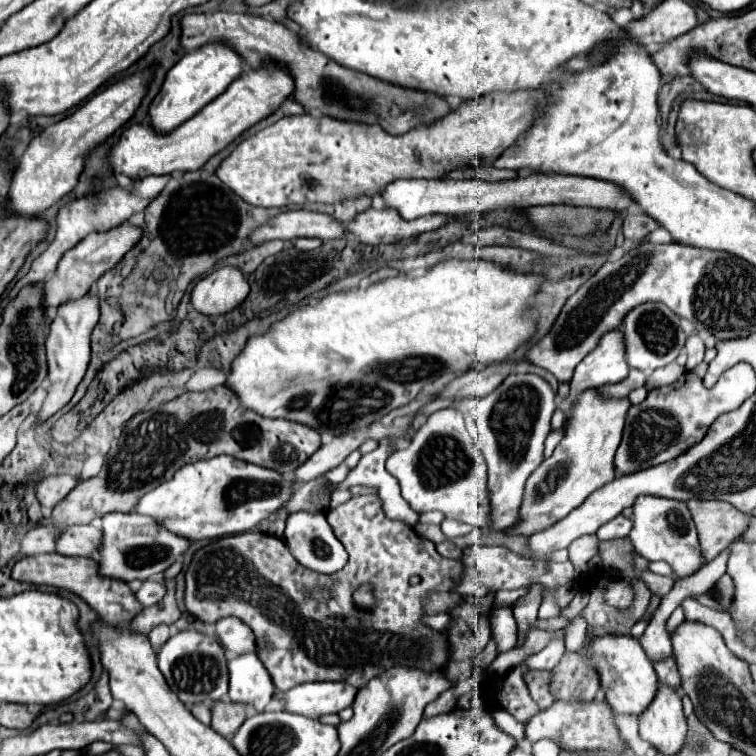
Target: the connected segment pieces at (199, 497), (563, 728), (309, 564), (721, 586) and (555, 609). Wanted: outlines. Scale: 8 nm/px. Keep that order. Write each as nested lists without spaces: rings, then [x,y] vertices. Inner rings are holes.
[[[215,456],[179,468],[171,480],[147,492],[135,512],[155,518],[161,526],[187,540],[221,538],[253,530],[269,512],[277,510],[293,492],[293,482],[279,472],[241,462],[231,456]]]
[[[605,700],[591,702],[555,702],[551,708],[539,712],[525,724],[525,736],[529,742],[537,742],[541,738],[553,740],[561,750],[605,750],[613,754],[623,754],[627,750],[625,740],[619,734],[615,724],[615,716]]]
[[[295,512],[295,514],[291,514],[287,518],[283,540],[291,548],[295,560],[301,562],[309,570],[317,570],[317,572],[323,572],[323,574],[333,574],[333,572],[341,570],[347,564],[345,546],[335,538],[331,526],[327,524],[327,520],[321,512],[317,512],[317,514]]]
[[[725,574],[723,578],[719,578],[719,582],[709,590],[709,596],[723,608],[729,610],[731,602],[733,602],[733,582],[731,576]]]
[[[552,595],[543,599],[539,611],[538,618],[547,620],[560,615],[560,608],[557,606]]]

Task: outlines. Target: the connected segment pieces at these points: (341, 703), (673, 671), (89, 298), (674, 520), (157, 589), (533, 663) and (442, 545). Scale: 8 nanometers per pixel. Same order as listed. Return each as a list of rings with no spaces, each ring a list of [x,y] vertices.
[[[305,682],[285,692],[275,692],[287,712],[319,718],[323,714],[337,714],[351,706],[357,690],[345,682]]]
[[[667,658],[663,662],[655,664],[655,672],[659,682],[671,686],[671,688],[679,688],[681,686],[681,678],[679,678],[679,670],[675,666],[675,658]]]
[[[89,290],[85,296],[77,300],[67,300],[57,308],[55,318],[51,322],[49,336],[47,336],[47,364],[49,364],[49,378],[53,384],[51,384],[45,404],[41,406],[37,414],[37,422],[49,418],[73,398],[75,388],[85,376],[85,370],[89,366],[89,356],[91,356],[89,336],[97,322],[99,322],[99,296],[93,290]]]
[[[639,496],[635,500],[631,520],[633,520],[633,528],[627,538],[643,558],[669,562],[677,578],[685,578],[703,566],[697,530],[685,502],[655,498],[655,496]]]
[[[151,578],[151,580],[143,582],[143,586],[141,586],[139,592],[135,592],[135,598],[139,600],[139,604],[143,608],[147,608],[147,606],[157,604],[163,598],[163,594],[165,594],[165,584],[161,580],[153,580]]]
[[[553,640],[549,646],[545,646],[539,654],[533,654],[525,660],[525,666],[535,668],[535,670],[553,670],[555,664],[559,664],[559,660],[563,658],[565,646],[561,640]]]
[[[445,540],[445,542],[439,542],[437,544],[437,552],[445,558],[461,558],[463,556],[463,550],[457,548],[451,540]]]

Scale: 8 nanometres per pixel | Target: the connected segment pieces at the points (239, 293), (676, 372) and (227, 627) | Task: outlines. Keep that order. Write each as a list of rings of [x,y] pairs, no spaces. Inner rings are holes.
[[[223,266],[203,276],[193,292],[191,302],[201,314],[225,314],[237,308],[249,294],[245,274],[235,266]]]
[[[671,362],[667,368],[659,368],[657,372],[651,372],[647,382],[645,382],[645,388],[653,390],[653,388],[659,388],[665,384],[673,384],[683,372],[685,372],[683,366],[679,366],[677,362]]]
[[[221,618],[215,624],[215,632],[221,644],[233,654],[255,652],[255,638],[251,630],[245,626],[245,622],[239,622],[239,618]]]

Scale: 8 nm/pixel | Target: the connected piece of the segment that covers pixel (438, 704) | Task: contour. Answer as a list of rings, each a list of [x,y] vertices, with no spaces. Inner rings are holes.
[[[449,688],[449,690],[445,690],[443,694],[439,694],[439,698],[433,700],[433,702],[425,708],[425,716],[427,716],[427,714],[433,716],[433,714],[449,712],[449,710],[455,708],[455,704],[457,704],[457,692],[455,692],[455,688]]]

